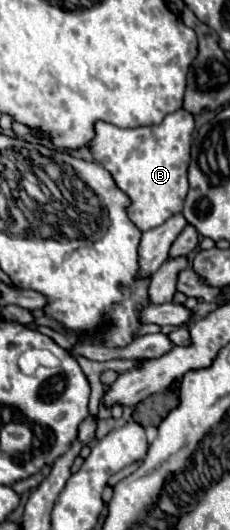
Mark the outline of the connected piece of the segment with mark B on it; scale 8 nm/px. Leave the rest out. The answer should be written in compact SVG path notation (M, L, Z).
M176 110L168 114L160 124L156 126L138 126L138 128L118 128L108 122L94 122L94 138L88 142L88 150L92 152L92 158L100 162L114 178L116 186L130 198L130 204L126 206L128 218L144 232L150 228L156 228L164 224L168 218L180 214L182 202L188 192L188 154L190 154L190 140L194 132L194 118L186 110Z

